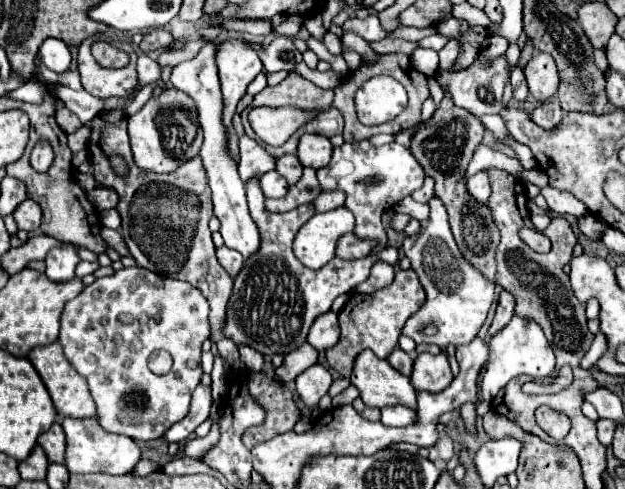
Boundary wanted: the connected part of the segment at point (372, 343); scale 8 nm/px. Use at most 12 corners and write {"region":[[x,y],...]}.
{"region":[[413,269],[389,287],[353,293],[339,313],[329,365],[349,377],[371,349],[387,359],[425,301]]}

